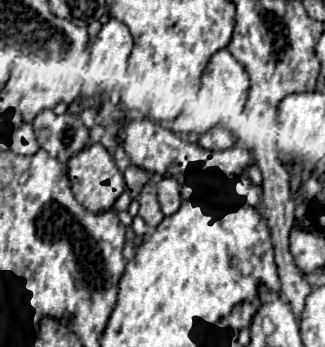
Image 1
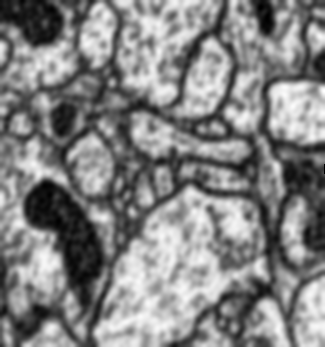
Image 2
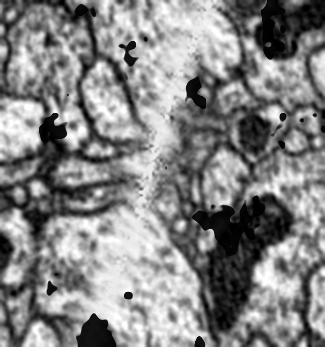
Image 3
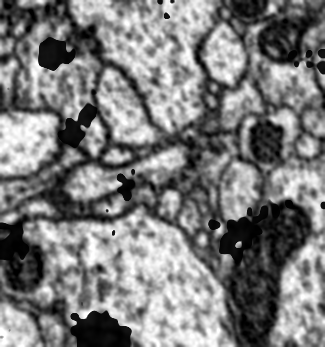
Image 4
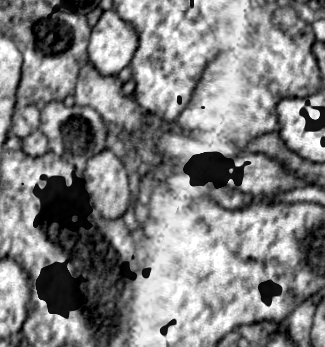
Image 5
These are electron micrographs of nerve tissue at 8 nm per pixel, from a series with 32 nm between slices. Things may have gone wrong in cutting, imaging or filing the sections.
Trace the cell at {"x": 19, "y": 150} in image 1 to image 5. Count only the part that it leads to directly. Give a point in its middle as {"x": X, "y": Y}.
{"x": 36, "y": 145}

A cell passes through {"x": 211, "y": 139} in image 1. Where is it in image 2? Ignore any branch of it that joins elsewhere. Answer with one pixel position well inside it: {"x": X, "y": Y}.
{"x": 214, "y": 128}

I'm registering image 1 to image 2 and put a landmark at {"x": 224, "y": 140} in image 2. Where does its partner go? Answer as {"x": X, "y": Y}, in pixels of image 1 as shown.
{"x": 229, "y": 151}

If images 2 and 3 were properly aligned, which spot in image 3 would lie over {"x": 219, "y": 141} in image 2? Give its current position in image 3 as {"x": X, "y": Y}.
{"x": 91, "y": 162}

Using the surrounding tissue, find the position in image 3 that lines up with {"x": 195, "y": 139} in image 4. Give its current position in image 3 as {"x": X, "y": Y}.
{"x": 180, "y": 125}

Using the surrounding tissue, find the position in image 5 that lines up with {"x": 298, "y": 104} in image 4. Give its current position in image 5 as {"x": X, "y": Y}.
{"x": 40, "y": 100}

